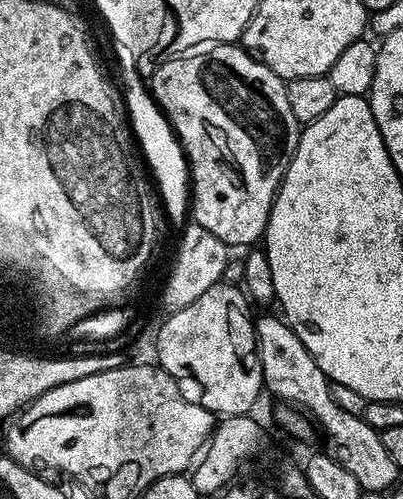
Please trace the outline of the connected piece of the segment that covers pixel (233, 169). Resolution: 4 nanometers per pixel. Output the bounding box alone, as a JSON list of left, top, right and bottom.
[149,43,301,249]

